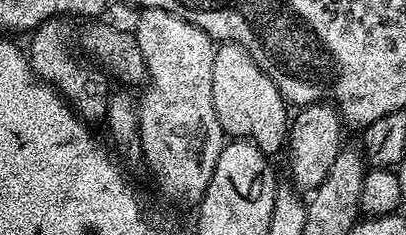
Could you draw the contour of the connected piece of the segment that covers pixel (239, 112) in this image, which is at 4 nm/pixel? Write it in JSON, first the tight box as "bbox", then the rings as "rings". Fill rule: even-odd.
{"bbox":[211,42,291,156],"rings":[[[227,42],[214,49],[211,64],[211,96],[215,100],[215,112],[219,116],[219,124],[230,139],[254,142],[263,153],[270,156],[276,155],[276,150],[286,145],[291,125],[290,111],[285,111],[287,103],[278,92],[277,85],[261,71],[259,64],[255,64],[253,57],[242,46]]]}

